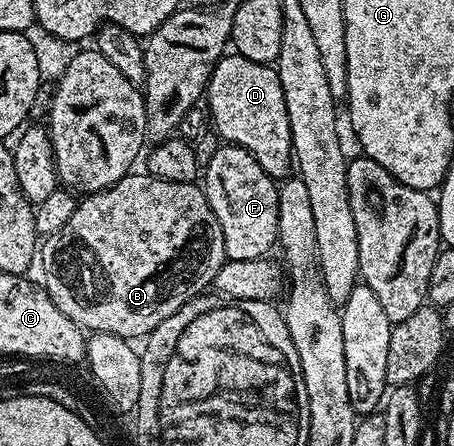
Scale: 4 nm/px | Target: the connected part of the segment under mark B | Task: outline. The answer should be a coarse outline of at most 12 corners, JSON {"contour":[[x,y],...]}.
{"contour":[[129,172],[42,239],[84,331],[143,340],[228,259],[202,185]]}

